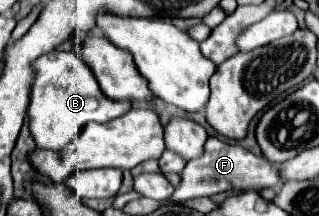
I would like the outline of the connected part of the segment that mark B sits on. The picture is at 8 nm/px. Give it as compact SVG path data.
M50 51L38 57L38 61L34 61L34 67L38 75L32 87L28 117L32 137L36 141L36 147L40 149L60 151L74 141L74 137L86 123L108 123L132 109L130 103L114 103L106 99L96 83L94 73L74 51Z

